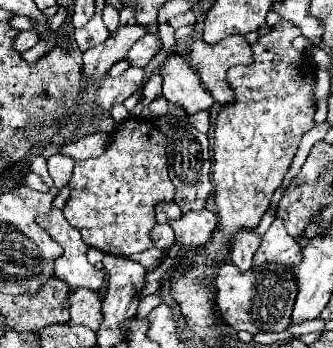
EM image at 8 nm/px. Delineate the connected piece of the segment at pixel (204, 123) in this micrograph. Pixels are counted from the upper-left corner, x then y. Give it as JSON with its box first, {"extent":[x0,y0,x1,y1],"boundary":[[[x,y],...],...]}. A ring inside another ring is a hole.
{"extent":[191,110,210,133],"boundary":[[[210,110],[199,111],[191,122],[199,132],[208,133],[210,129]]]}

